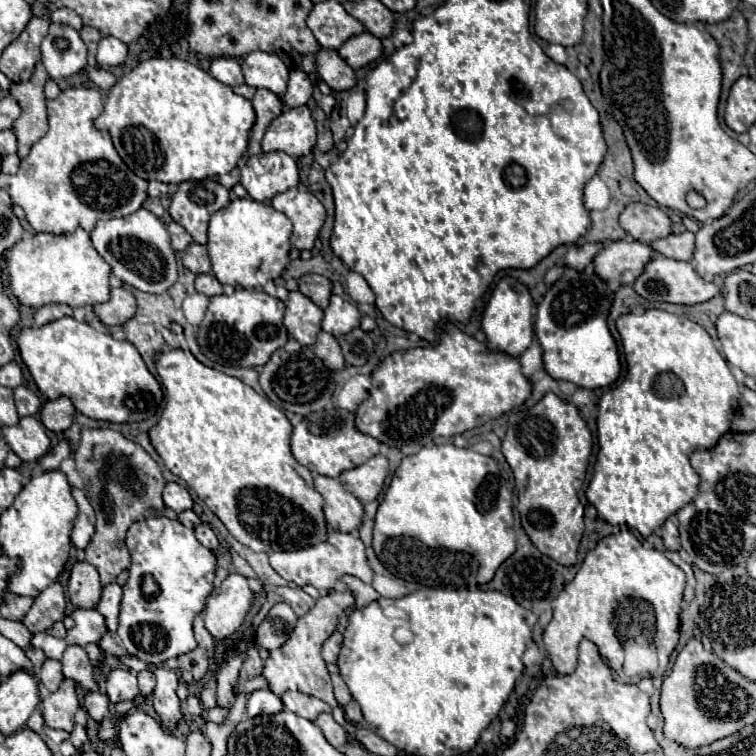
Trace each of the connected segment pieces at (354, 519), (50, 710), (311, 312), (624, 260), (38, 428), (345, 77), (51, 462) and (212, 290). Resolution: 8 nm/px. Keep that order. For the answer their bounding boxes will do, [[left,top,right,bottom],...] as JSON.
[[314,475,362,533],[40,679,78,731],[284,291,322,345],[594,234,652,285],[2,417,50,461],[316,49,356,91],[38,441,70,471],[196,273,222,297]]

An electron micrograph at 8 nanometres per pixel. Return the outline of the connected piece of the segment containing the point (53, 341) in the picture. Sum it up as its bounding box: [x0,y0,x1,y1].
[16,317,162,423]

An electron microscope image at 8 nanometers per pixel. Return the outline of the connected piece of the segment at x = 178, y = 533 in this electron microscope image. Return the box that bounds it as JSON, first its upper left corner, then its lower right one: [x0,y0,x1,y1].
[118,517,216,665]

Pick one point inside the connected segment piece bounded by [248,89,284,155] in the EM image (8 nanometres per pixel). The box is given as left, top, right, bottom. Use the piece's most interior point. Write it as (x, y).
(267, 105)

